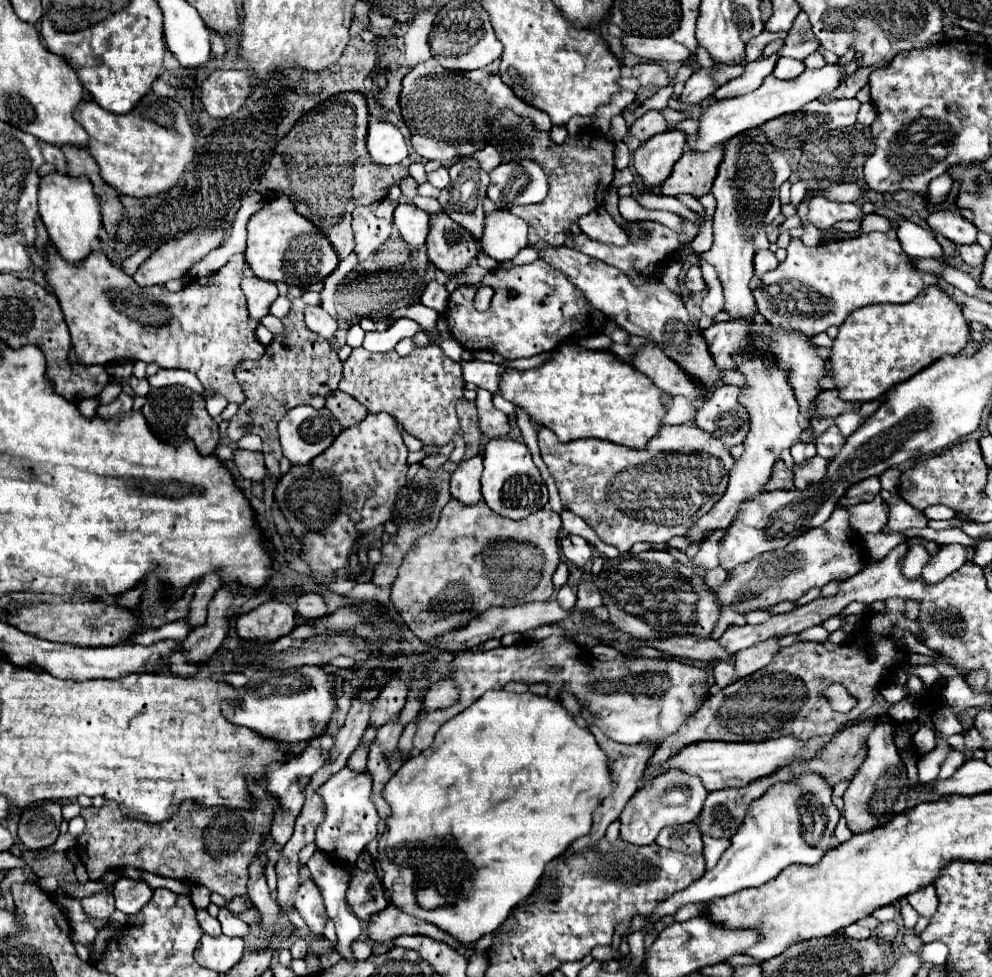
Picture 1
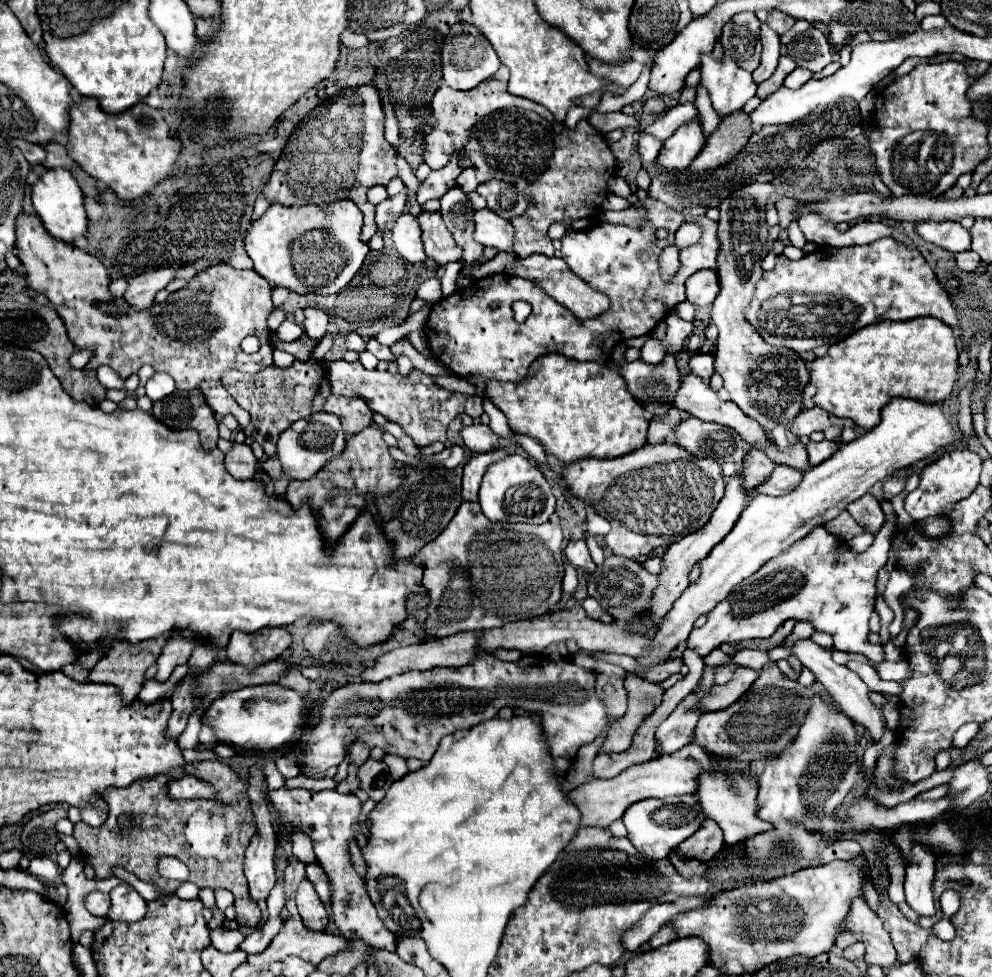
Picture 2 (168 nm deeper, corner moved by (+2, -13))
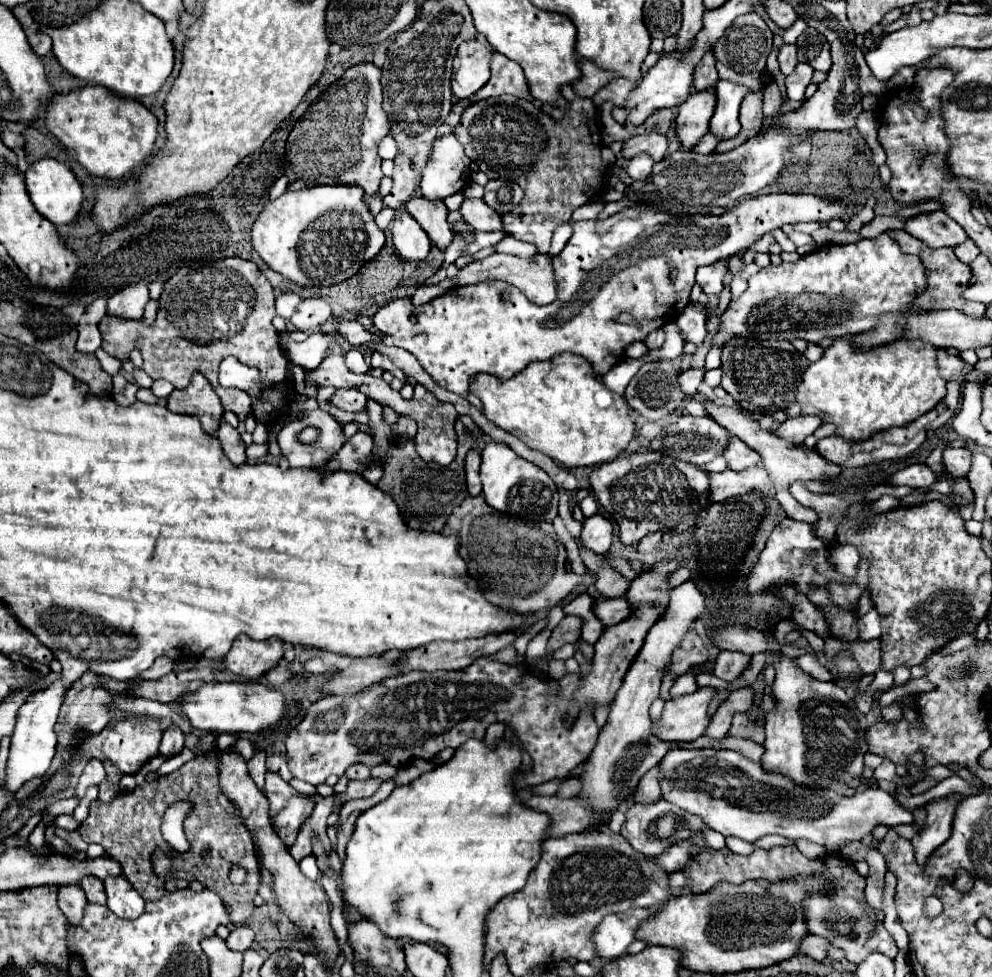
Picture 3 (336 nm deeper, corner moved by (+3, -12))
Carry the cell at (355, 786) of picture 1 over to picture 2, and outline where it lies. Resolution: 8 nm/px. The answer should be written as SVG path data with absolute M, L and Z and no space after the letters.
M301 788L271 790L269 798L273 802L275 818L281 826L287 824L289 830L303 828L311 836L317 862L321 864L321 868L325 870L325 874L331 880L331 896L333 896L331 912L333 912L333 920L335 920L337 928L341 930L341 934L347 940L361 938L361 940L367 940L367 944L373 948L395 952L397 936L391 930L387 930L383 920L377 916L377 910L365 890L365 882L355 872L355 868L351 864L351 856L349 856L349 842L355 840L361 832L361 826L359 826L361 800L355 794L341 794L337 790L321 790L321 792L313 794L313 792L301 790Z

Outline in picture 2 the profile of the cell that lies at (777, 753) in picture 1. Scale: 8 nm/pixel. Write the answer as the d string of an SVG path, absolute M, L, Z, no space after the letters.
M691 744L691 746L685 746L683 750L677 750L671 756L661 756L661 758L653 758L645 764L629 766L627 770L623 770L619 776L615 776L611 780L593 780L593 782L581 784L579 788L569 792L569 798L581 810L583 826L609 828L609 824L619 820L623 816L623 812L637 800L695 794L701 772L713 772L711 756L707 752L703 752L699 746Z

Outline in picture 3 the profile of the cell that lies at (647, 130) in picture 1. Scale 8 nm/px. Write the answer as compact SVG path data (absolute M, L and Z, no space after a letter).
M640 153L640 155L636 155L634 159L628 161L628 169L626 169L626 171L628 171L628 175L630 175L634 181L638 181L638 179L646 179L646 177L650 175L652 165L654 165L652 157L650 157L648 153Z

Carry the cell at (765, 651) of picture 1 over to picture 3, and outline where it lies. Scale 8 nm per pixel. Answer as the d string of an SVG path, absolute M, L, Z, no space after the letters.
M698 689L692 695L680 695L666 701L664 711L652 729L660 741L694 741L710 723L706 715L708 703L712 701L712 689Z

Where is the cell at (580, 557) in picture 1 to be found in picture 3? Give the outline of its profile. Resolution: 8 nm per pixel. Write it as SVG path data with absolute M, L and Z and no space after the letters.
M594 515L584 519L580 539L588 549L604 555L612 545L612 535L614 535L614 525L604 515Z

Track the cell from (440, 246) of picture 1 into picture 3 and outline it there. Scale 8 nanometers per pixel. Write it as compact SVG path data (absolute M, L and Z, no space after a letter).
M412 197L406 203L406 211L422 225L422 229L428 233L428 237L442 249L446 249L452 241L452 231L446 221L448 209L442 201L424 199L424 197Z

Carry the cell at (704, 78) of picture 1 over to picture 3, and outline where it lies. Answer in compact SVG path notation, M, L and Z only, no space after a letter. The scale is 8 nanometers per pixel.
M652 131L652 133L644 133L644 135L628 139L622 145L622 157L632 159L638 153L648 153L652 155L654 161L662 161L666 157L666 149L668 149L666 137L660 135L658 131Z

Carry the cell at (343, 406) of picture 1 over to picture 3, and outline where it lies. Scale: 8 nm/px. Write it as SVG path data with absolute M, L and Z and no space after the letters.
M338 389L330 401L332 401L332 405L336 405L342 411L358 413L358 411L366 409L366 397L358 389Z

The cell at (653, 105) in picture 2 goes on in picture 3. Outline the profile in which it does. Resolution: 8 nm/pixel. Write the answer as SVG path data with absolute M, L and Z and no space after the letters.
M660 109L656 111L646 123L644 123L646 131L662 131L662 135L666 135L672 129L672 111L670 109Z

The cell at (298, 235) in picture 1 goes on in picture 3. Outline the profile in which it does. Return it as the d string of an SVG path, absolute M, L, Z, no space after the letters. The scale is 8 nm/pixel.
M316 185L316 187L310 187L310 189L302 189L302 191L286 191L286 193L280 195L278 199L268 201L266 207L264 207L264 211L258 215L258 219L256 219L254 227L252 227L252 245L254 245L254 249L258 251L258 255L268 263L268 267L270 267L272 271L284 275L286 279L290 279L290 281L294 281L294 283L298 283L298 285L302 285L302 287L314 287L314 285L316 285L316 287L328 287L328 285L336 285L336 283L340 283L340 281L346 281L346 279L350 279L352 275L356 275L358 269L360 269L366 261L370 261L370 259L382 249L382 245L384 245L384 241L386 241L384 231L376 225L376 221L374 221L370 209L368 209L368 205L364 203L362 197L364 197L364 191L362 191L358 185Z

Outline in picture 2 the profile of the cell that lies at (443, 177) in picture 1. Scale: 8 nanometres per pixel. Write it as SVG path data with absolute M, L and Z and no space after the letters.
M399 158L397 160L399 162L399 178L403 180L403 184L411 190L411 192L417 192L419 190L419 186L421 186L421 182L417 180L417 176L411 172L411 168L409 168L409 164L403 160L403 158Z

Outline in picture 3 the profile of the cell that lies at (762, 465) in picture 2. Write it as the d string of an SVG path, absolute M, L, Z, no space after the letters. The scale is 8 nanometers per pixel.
M730 437L724 457L728 461L728 467L734 471L742 471L742 469L748 469L760 463L760 455L754 449L750 449L744 441L740 441L738 437Z

